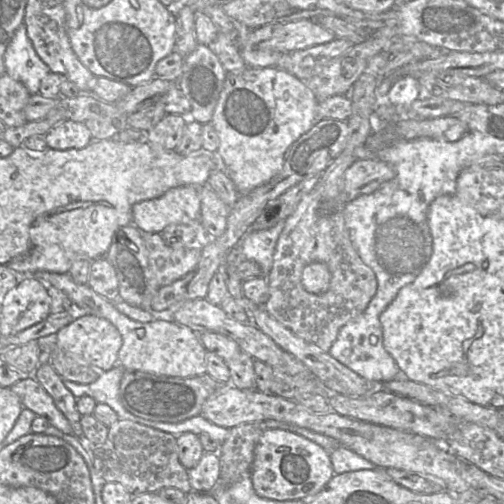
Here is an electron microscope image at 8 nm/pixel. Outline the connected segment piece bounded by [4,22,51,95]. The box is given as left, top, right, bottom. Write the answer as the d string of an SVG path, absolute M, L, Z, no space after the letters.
M24 22L14 33L4 53L5 73L25 85L31 95L39 94L43 78L50 73L49 67L38 57L26 33Z

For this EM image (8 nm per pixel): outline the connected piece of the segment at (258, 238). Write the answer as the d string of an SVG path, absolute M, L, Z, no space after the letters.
M281 221L266 230L248 231L239 244L246 260L253 260L260 265L263 277L268 276L273 266L273 255L284 223Z

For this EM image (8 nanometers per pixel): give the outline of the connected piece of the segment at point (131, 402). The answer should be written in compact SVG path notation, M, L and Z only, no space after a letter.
M126 370L120 382L119 400L135 416L158 422L178 423L201 414L206 400L222 386L221 382L208 373L181 378Z

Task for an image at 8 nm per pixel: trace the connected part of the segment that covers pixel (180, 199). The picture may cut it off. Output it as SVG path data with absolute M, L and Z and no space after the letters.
M178 186L167 190L161 196L135 203L132 206L132 224L140 232L160 233L170 224L188 224L200 222L201 201L198 187Z

